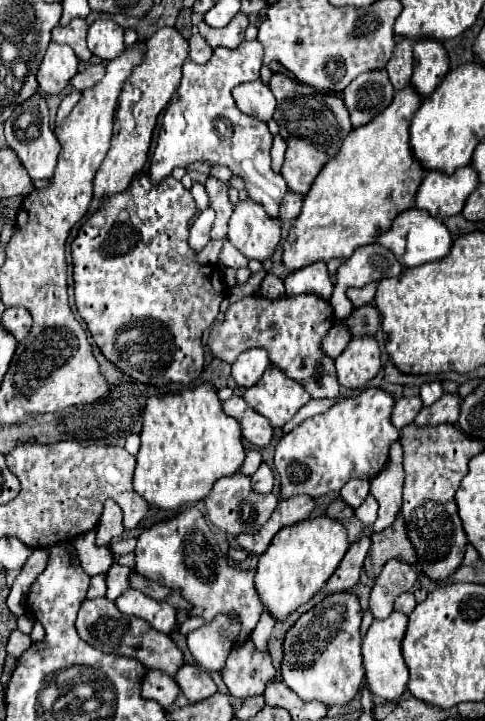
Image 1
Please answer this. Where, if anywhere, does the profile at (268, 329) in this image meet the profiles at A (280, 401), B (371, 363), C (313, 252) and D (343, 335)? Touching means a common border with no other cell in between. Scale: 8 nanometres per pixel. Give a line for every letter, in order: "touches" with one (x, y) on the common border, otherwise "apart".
A: touches (293, 379)
B: touches (336, 374)
C: apart
D: touches (322, 340)

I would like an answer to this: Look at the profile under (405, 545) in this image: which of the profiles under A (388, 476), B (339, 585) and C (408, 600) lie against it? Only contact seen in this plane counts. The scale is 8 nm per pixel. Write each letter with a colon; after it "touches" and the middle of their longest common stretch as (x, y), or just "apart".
A: touches (388, 526)
B: touches (367, 553)
C: apart

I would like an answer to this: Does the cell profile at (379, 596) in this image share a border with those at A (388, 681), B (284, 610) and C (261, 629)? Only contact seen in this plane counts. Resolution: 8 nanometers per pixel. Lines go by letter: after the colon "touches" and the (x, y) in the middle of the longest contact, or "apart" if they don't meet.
A: touches (385, 617)
B: apart
C: apart

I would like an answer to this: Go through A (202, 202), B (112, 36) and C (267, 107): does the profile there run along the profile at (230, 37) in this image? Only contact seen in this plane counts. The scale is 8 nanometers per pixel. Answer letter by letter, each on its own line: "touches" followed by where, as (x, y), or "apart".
A: apart
B: apart
C: apart

